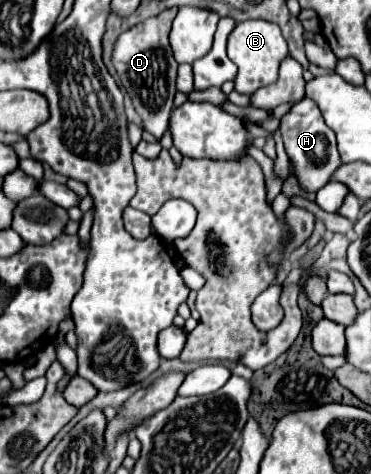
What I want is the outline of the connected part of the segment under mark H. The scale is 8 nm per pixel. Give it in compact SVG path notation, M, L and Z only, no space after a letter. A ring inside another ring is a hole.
M303 98L301 102L291 106L291 110L279 120L279 132L285 142L285 152L295 164L297 180L305 190L317 192L321 186L329 182L331 174L341 166L335 132L327 128L317 104L311 98Z

